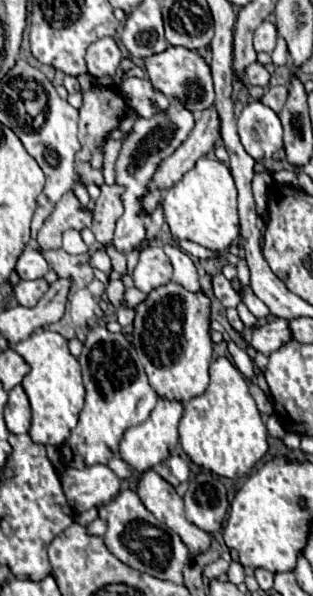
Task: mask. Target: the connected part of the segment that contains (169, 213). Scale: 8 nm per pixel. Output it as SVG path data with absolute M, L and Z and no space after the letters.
M198 159L196 167L188 171L168 193L164 193L162 209L174 237L194 241L206 249L226 251L240 235L234 179L230 169L218 159Z

